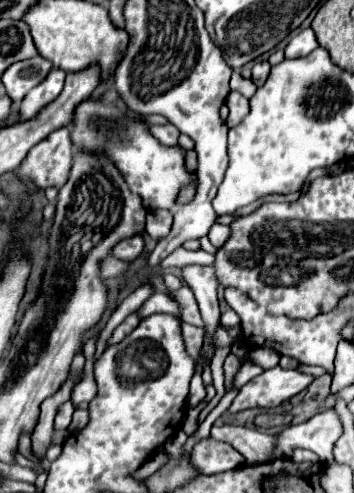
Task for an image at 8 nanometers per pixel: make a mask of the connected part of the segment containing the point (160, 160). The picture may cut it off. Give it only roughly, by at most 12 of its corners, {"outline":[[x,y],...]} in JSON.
{"outline":[[116,96],[86,100],[74,146],[110,154],[148,210],[172,210],[184,170]]}

